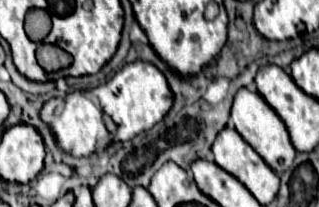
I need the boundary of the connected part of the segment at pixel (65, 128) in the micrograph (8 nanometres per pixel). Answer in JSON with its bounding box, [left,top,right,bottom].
[41,61,173,157]

